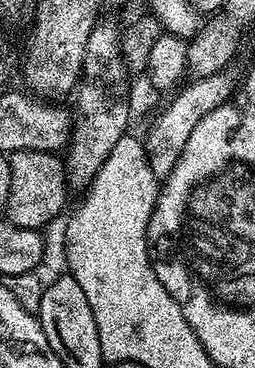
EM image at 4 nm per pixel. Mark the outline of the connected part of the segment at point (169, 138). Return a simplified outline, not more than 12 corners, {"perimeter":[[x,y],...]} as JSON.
{"perimeter":[[227,75],[192,80],[144,134],[147,163],[171,175],[203,115],[234,96]]}

